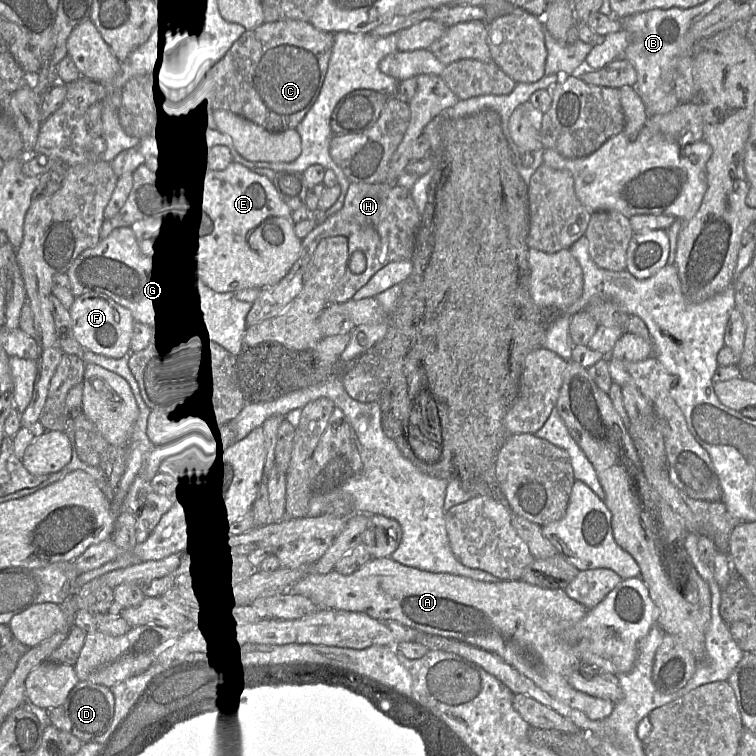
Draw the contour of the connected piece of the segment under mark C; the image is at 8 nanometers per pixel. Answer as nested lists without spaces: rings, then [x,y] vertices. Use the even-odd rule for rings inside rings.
[[[283,19],[276,22],[264,22],[252,30],[246,30],[239,39],[231,46],[224,58],[213,68],[206,80],[206,93],[213,113],[236,114],[250,120],[271,133],[284,132],[296,129],[307,112],[317,100],[323,85],[328,63],[331,57],[335,33],[324,32],[314,28],[311,23],[293,19]]]

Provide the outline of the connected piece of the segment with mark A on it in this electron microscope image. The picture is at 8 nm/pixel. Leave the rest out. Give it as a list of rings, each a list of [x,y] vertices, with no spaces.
[[[391,557],[373,558],[357,571],[341,574],[308,573],[287,591],[310,598],[319,609],[363,612],[378,620],[393,620],[422,633],[453,638],[500,657],[504,662],[530,679],[552,698],[584,713],[592,721],[604,720],[612,713],[615,704],[575,690],[568,682],[568,675],[584,666],[574,648],[544,626],[544,618],[557,616],[564,623],[574,625],[588,612],[582,604],[571,599],[563,589],[545,589],[521,580],[483,582],[465,576],[436,573],[399,563]]]

